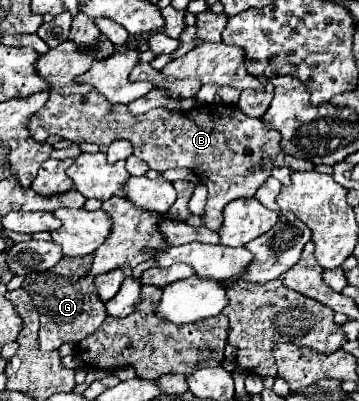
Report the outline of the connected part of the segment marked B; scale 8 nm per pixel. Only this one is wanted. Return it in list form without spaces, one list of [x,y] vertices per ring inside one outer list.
[[[52,91],[46,105],[30,119],[30,135],[34,141],[46,141],[50,135],[60,135],[74,143],[96,143],[96,145],[110,145],[118,137],[124,137],[132,141],[134,155],[146,161],[150,169],[156,169],[160,173],[164,173],[170,167],[192,169],[198,175],[198,179],[202,179],[202,183],[208,187],[208,205],[202,215],[202,225],[208,227],[210,231],[218,231],[222,223],[224,205],[240,197],[254,197],[254,193],[264,185],[264,181],[270,177],[270,171],[274,167],[288,167],[292,171],[312,171],[316,167],[312,161],[282,153],[282,147],[280,147],[282,137],[278,137],[276,129],[266,127],[262,119],[250,119],[238,107],[222,105],[222,103],[196,105],[190,111],[152,109],[144,115],[132,115],[128,111],[128,105],[110,105],[110,101],[106,101],[100,93],[94,93],[94,91],[88,95],[60,95]]]

